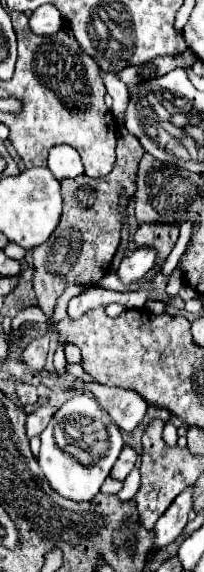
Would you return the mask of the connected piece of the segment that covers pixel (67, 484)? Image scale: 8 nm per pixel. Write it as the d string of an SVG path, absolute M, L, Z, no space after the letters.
M105 421L105 457L101 457L97 463L93 465L83 465L79 463L77 459L73 459L73 455L65 453L63 449L57 447L55 443L55 437L53 437L53 423L41 433L41 451L39 451L39 467L43 471L43 475L47 477L49 485L65 499L71 499L71 501L91 501L103 481L107 479L107 475L111 473L111 467L115 465L117 461L117 455L121 453L123 449L123 439L121 439L121 429L117 429L117 425L113 425L113 421Z

